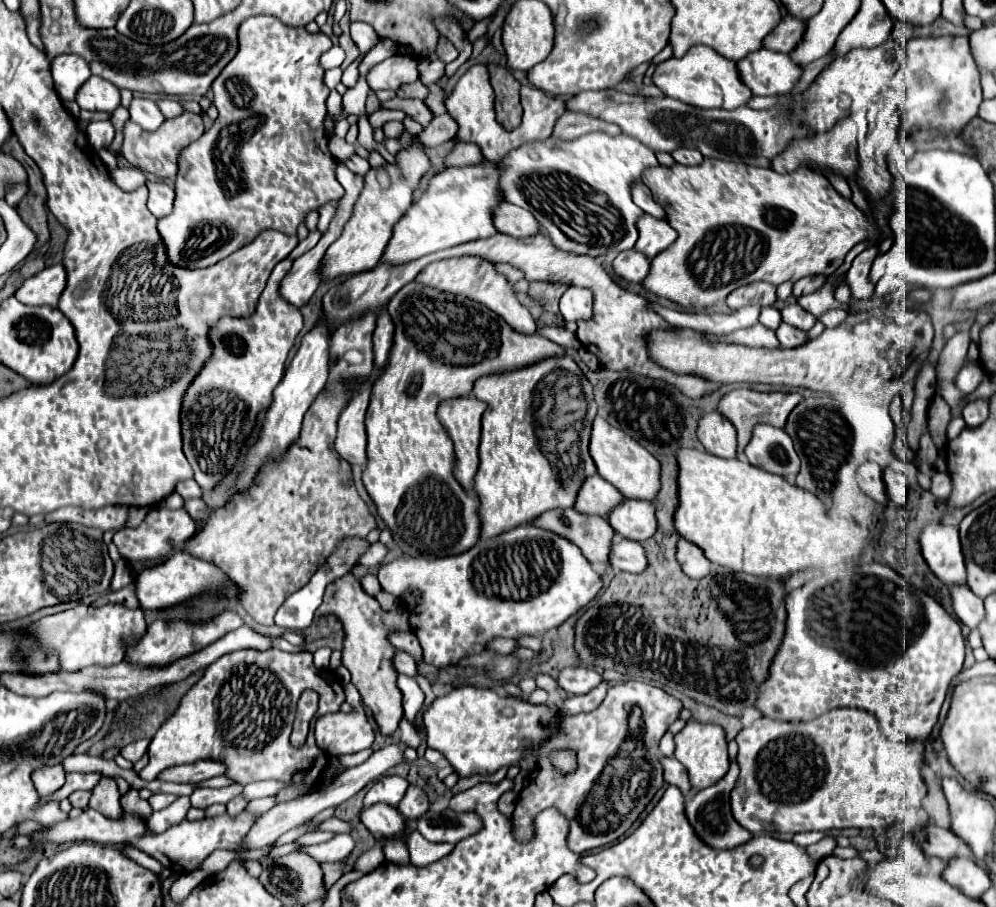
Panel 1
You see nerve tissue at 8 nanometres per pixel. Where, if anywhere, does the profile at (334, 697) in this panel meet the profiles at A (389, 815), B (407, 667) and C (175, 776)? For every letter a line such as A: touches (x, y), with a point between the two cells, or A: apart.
A: apart
B: apart
C: touches (194, 762)

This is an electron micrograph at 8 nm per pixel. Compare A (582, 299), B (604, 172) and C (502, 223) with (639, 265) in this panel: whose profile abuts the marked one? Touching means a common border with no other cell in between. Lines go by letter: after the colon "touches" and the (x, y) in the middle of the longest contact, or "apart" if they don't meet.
A: apart
B: touches (625, 250)
C: apart

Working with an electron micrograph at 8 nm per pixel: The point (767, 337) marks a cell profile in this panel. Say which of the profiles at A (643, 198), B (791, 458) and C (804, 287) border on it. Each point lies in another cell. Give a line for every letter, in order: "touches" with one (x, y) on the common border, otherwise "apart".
A: apart
B: apart
C: apart

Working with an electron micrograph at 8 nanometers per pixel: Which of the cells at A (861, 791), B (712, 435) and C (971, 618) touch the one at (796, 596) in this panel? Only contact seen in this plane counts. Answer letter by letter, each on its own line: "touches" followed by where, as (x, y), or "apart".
A: touches (846, 706)
B: apart
C: touches (956, 617)

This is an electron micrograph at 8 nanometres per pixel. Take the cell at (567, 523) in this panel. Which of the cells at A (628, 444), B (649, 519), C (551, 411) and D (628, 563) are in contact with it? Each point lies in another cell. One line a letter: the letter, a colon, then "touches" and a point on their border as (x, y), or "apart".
A: apart
B: touches (612, 526)
C: touches (551, 511)
D: touches (611, 549)

